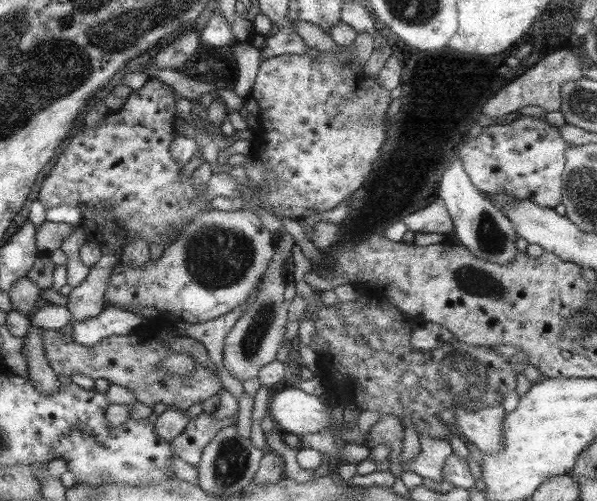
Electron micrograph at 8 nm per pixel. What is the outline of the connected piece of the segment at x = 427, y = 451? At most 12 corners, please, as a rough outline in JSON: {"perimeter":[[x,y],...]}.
{"perimeter":[[419,433],[421,451],[402,461],[434,482],[443,481],[444,461],[453,453],[450,443]]}

